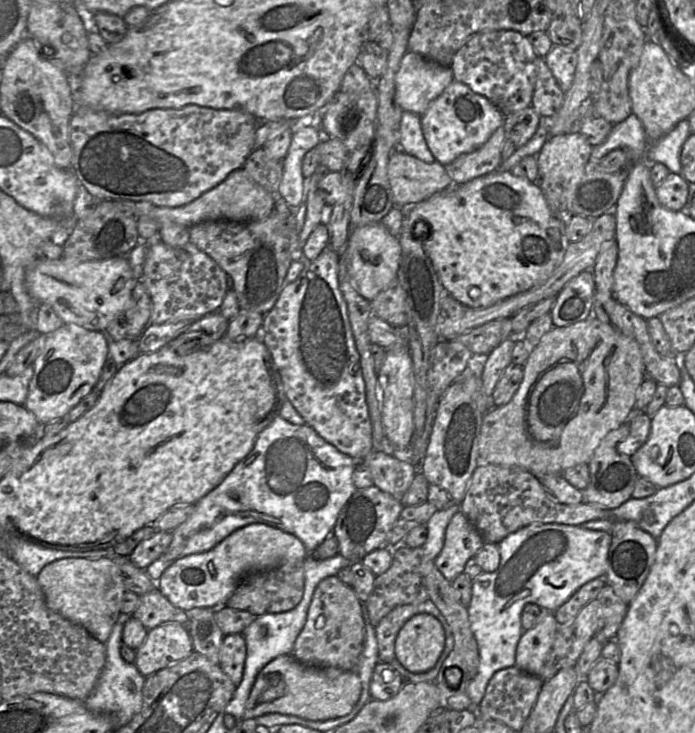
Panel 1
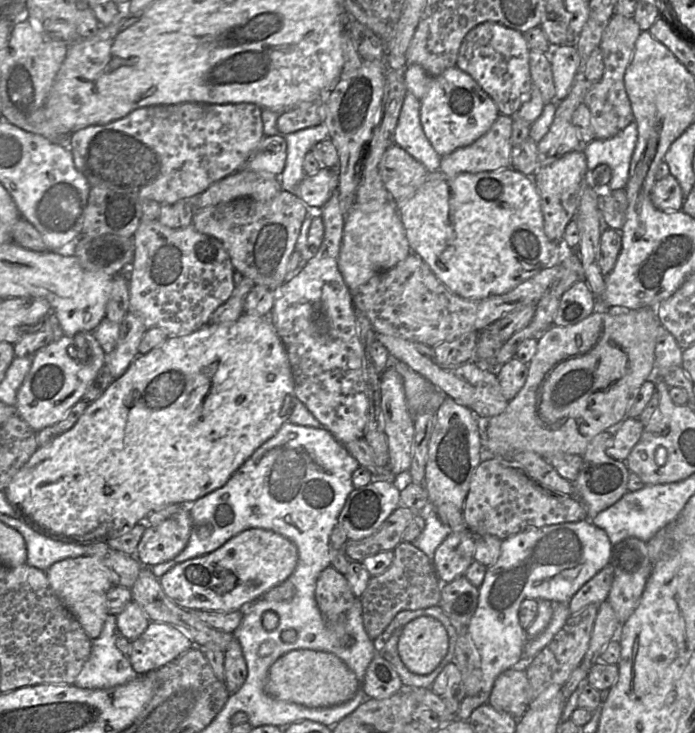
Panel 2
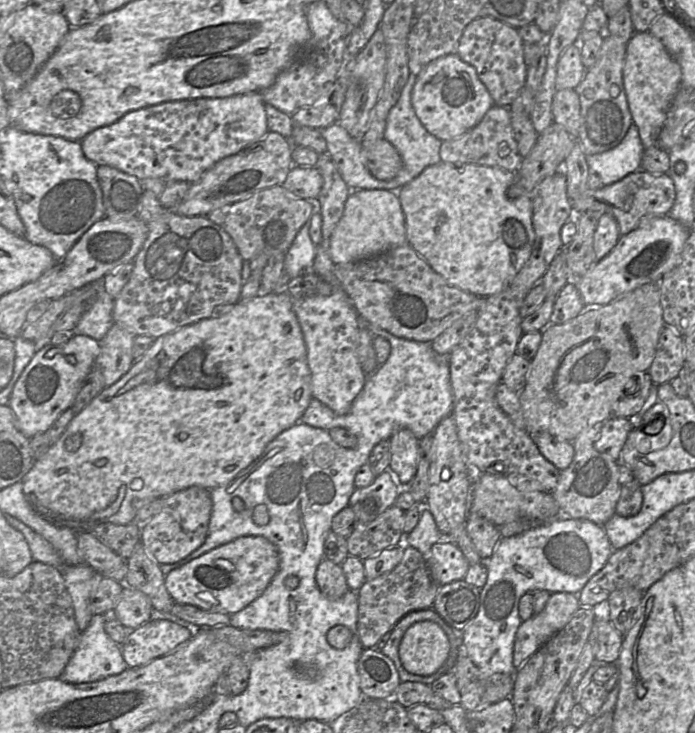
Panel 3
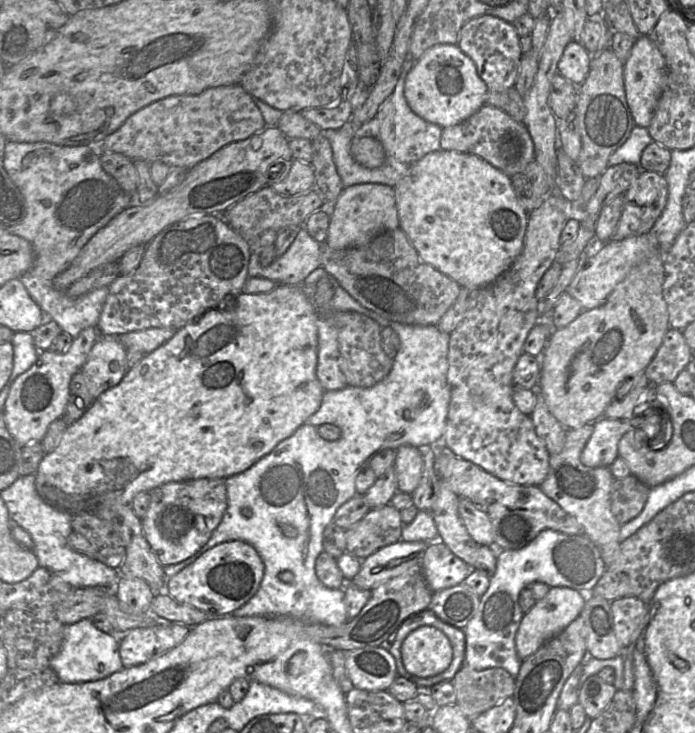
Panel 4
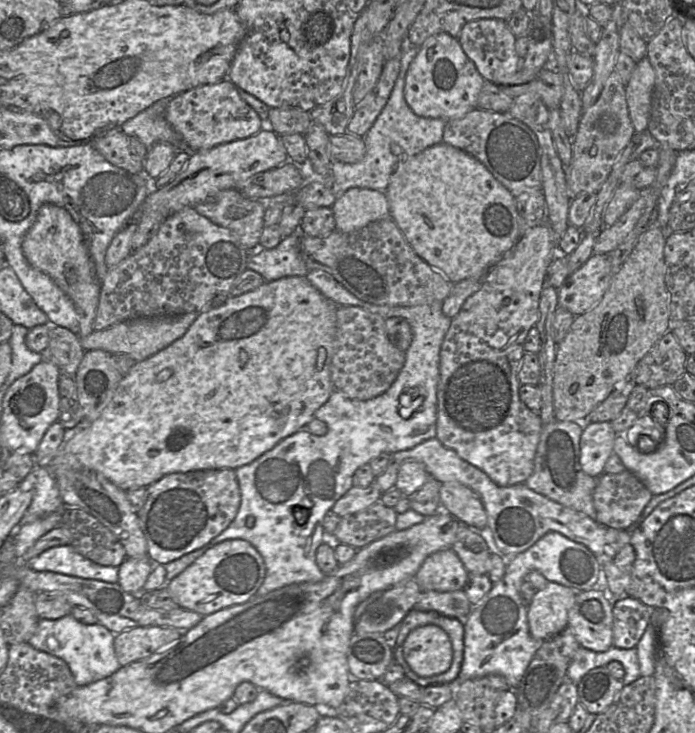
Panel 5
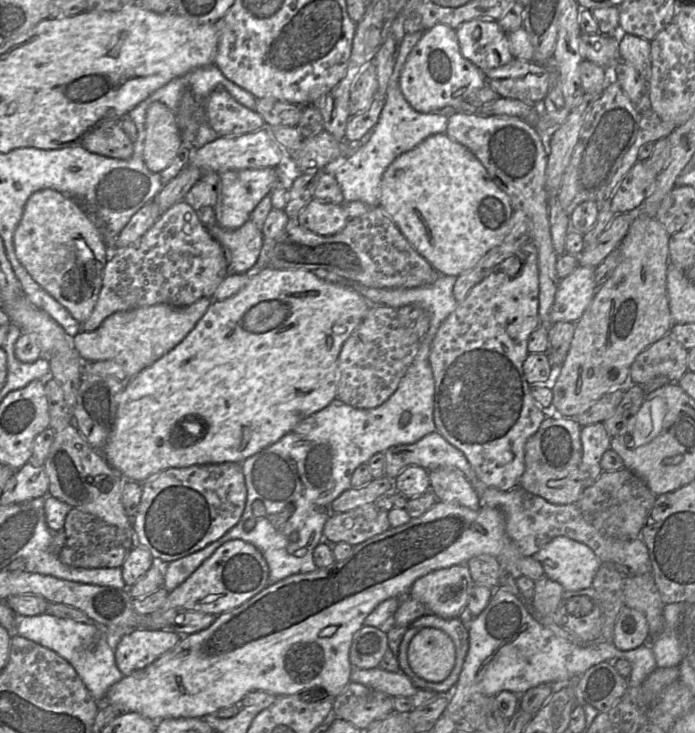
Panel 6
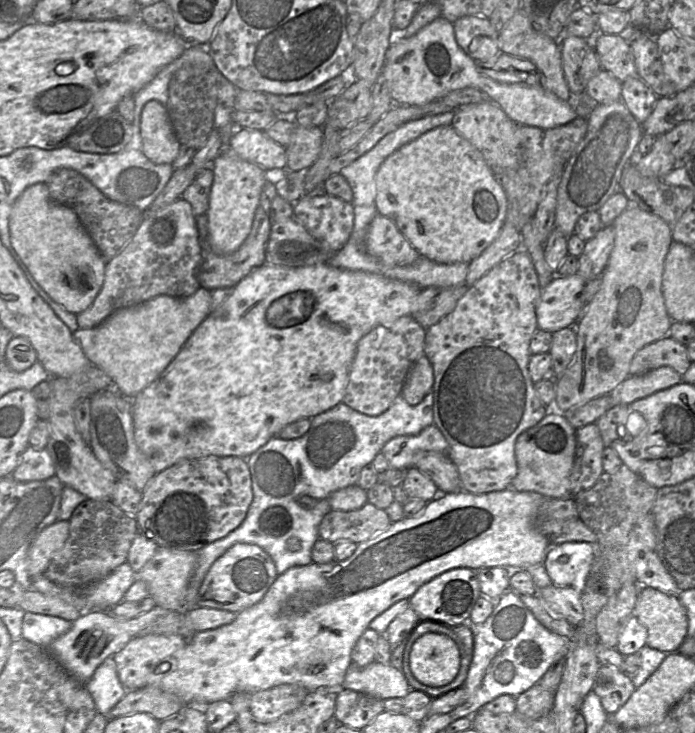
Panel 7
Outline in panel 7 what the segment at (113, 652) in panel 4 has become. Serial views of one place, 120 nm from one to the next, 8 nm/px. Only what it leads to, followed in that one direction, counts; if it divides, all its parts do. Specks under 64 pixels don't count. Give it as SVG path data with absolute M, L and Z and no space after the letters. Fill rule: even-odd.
M26 612L22 623L22 638L40 647L49 647L57 637L70 630L72 623L60 617ZM113 656L107 657L95 670L85 686L92 695L97 712L108 716L125 696L127 689L121 683Z

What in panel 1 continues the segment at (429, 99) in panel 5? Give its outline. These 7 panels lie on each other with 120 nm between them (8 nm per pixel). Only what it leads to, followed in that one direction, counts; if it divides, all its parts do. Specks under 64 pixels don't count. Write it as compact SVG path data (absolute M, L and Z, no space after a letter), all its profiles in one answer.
M453 80L422 114L421 126L424 139L435 161L446 166L460 155L481 147L497 128L504 125L504 120L503 114L487 98L473 92L467 85Z

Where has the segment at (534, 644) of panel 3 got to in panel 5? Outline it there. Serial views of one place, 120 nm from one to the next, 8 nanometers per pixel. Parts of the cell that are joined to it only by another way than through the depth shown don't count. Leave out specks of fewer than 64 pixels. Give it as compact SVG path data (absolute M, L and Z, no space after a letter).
M548 582L545 588L537 590L527 606L527 620L531 636L546 641L565 630L568 626L568 613L575 603L577 591Z

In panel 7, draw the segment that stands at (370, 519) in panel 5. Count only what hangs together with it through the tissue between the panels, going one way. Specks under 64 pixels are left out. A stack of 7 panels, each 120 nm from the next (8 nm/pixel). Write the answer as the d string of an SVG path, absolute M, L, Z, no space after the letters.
M367 502L358 510L331 510L321 521L319 537L333 544L343 540L360 544L384 532L391 524L385 510Z

